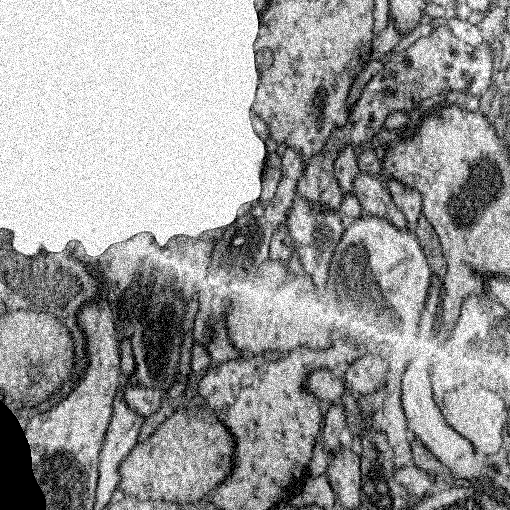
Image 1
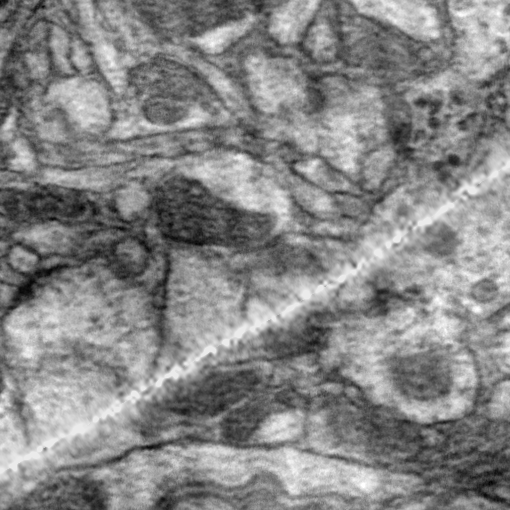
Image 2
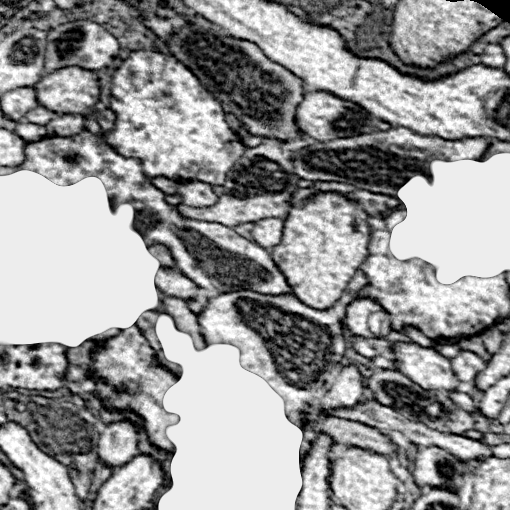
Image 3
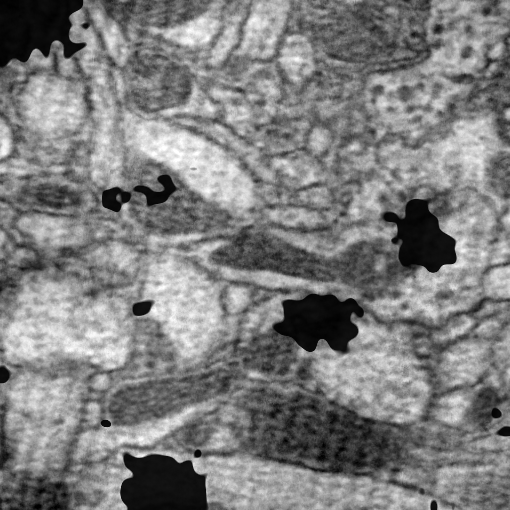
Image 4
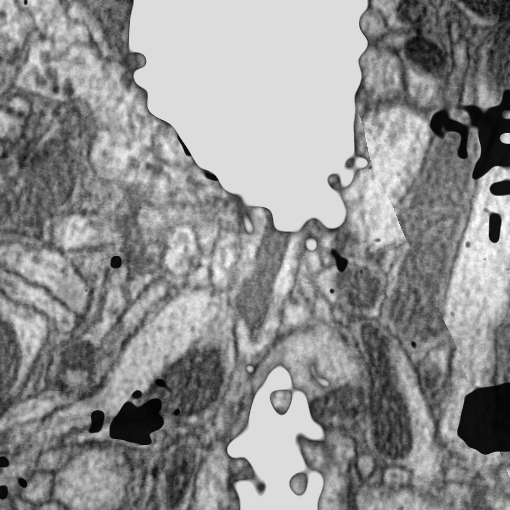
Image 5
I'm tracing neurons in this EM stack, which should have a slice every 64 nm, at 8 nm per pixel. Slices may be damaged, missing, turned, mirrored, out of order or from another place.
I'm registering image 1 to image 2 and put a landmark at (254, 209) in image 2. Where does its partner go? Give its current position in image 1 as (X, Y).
(372, 263)

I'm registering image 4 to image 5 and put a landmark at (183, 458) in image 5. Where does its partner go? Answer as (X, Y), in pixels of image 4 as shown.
(85, 200)

